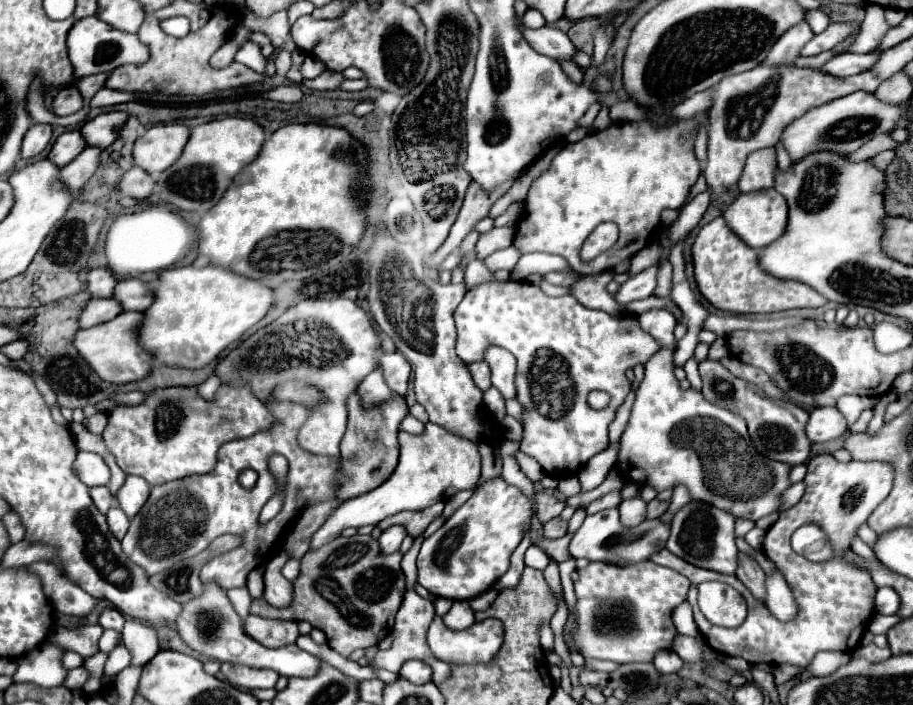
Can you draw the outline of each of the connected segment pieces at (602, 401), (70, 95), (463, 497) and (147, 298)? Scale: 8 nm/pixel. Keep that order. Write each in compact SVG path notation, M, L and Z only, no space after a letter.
M593 391L588 396L588 404L594 409L605 408L609 400L607 399L607 394L601 391Z
M70 86L70 88L62 88L58 92L58 96L54 98L54 104L52 104L52 110L54 114L58 116L68 116L68 114L74 114L78 112L80 108L84 108L84 100L82 100L82 94L78 94L80 90L76 86Z
M462 490L462 492L458 492L458 494L454 494L448 502L446 502L446 506L444 506L444 518L450 518L450 514L454 514L454 510L458 510L468 498L470 498L470 494L472 494L472 490Z
M138 278L120 280L114 288L112 298L122 306L122 310L144 312L152 304L152 288L150 284L140 282Z

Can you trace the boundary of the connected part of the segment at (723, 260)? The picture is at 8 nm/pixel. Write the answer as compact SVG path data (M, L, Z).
M720 216L698 230L692 242L692 260L698 290L714 308L724 312L770 314L790 308L816 308L826 304L826 298L802 282L776 280L774 276L764 274L758 266L756 250L740 242L740 238L730 232L728 226L724 226Z

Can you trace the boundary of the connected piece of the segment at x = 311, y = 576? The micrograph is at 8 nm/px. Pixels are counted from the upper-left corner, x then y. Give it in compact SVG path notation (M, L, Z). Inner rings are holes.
M372 536L336 538L318 550L306 552L302 572L294 580L294 600L288 608L274 608L260 598L252 602L250 612L262 618L308 620L328 636L328 646L348 658L358 648L380 644L394 626L394 616L406 592L400 552L382 554L378 540Z

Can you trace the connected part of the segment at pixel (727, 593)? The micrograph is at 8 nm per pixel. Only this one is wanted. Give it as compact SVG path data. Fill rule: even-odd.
M722 582L700 584L700 606L702 606L702 614L712 624L718 626L736 628L746 618L746 600L732 586Z

